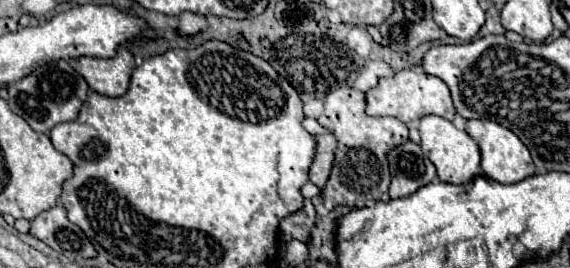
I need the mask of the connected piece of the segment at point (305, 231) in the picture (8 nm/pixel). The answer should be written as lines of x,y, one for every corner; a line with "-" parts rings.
305,199
305,207
303,211
297,211
295,215
283,219
281,223
281,233
287,237
287,239
299,239
303,243
309,241
309,233
315,225
315,219
317,219
317,211
315,211
315,205
311,203
311,199

